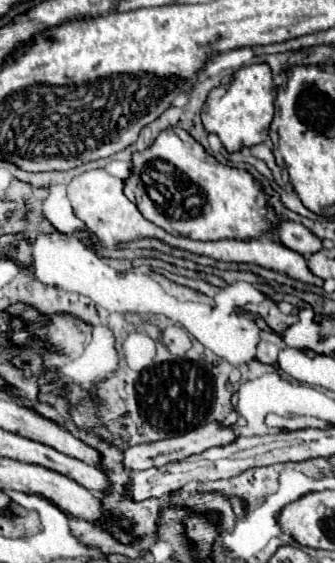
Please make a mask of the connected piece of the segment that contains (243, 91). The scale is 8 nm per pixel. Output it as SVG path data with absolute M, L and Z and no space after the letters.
M251 64L233 72L233 80L214 88L203 106L201 119L209 133L219 134L229 152L261 144L269 136L269 124L275 114L275 82L269 64Z

